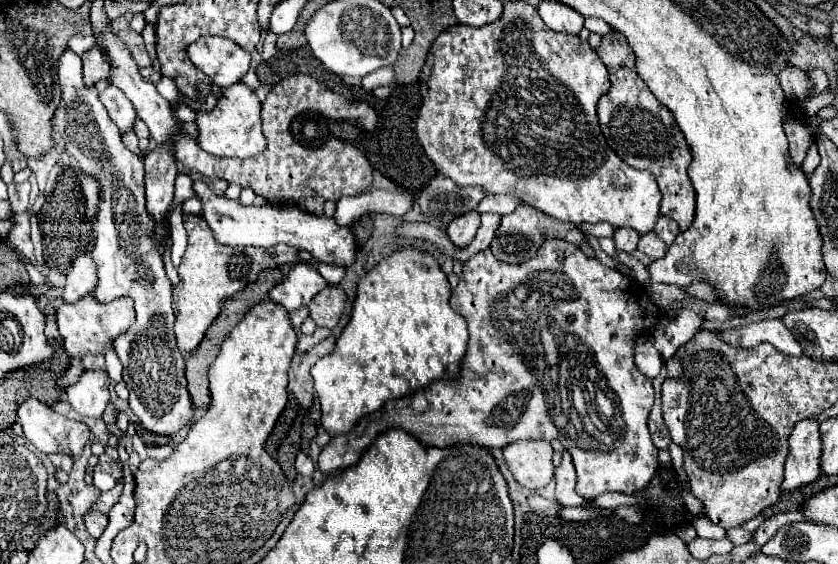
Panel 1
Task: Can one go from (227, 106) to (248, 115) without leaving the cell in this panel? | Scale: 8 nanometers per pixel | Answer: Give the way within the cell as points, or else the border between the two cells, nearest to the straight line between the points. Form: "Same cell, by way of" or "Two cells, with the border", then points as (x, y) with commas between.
Same cell, by way of (235, 107)

